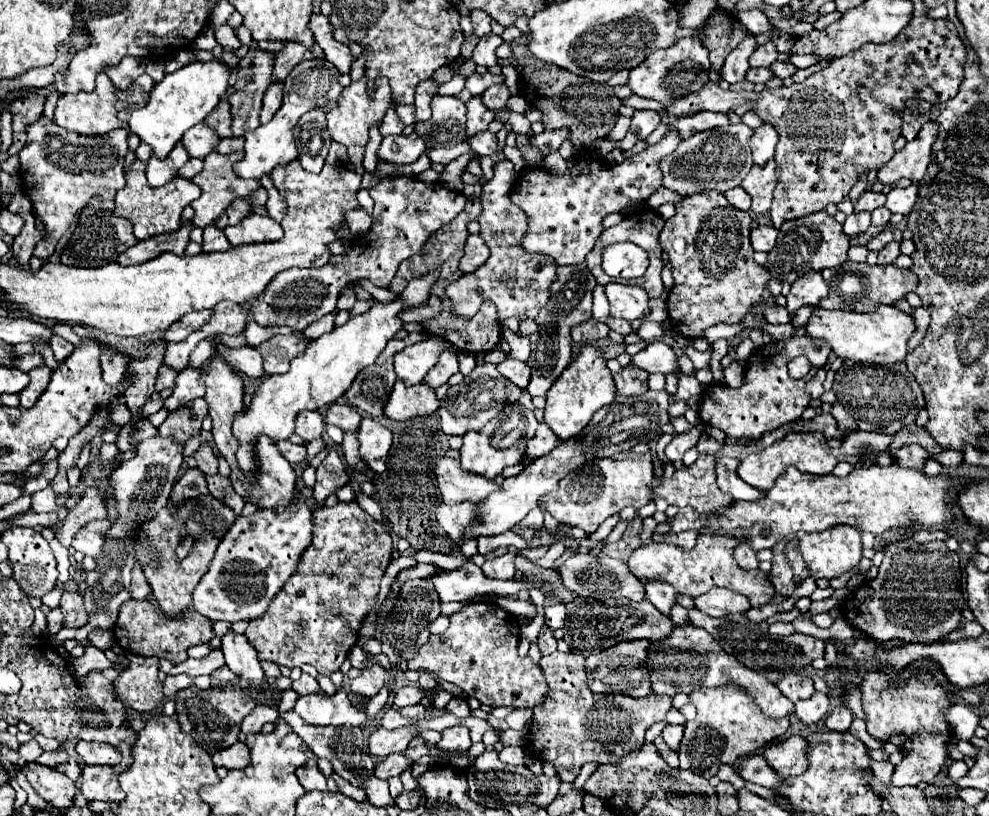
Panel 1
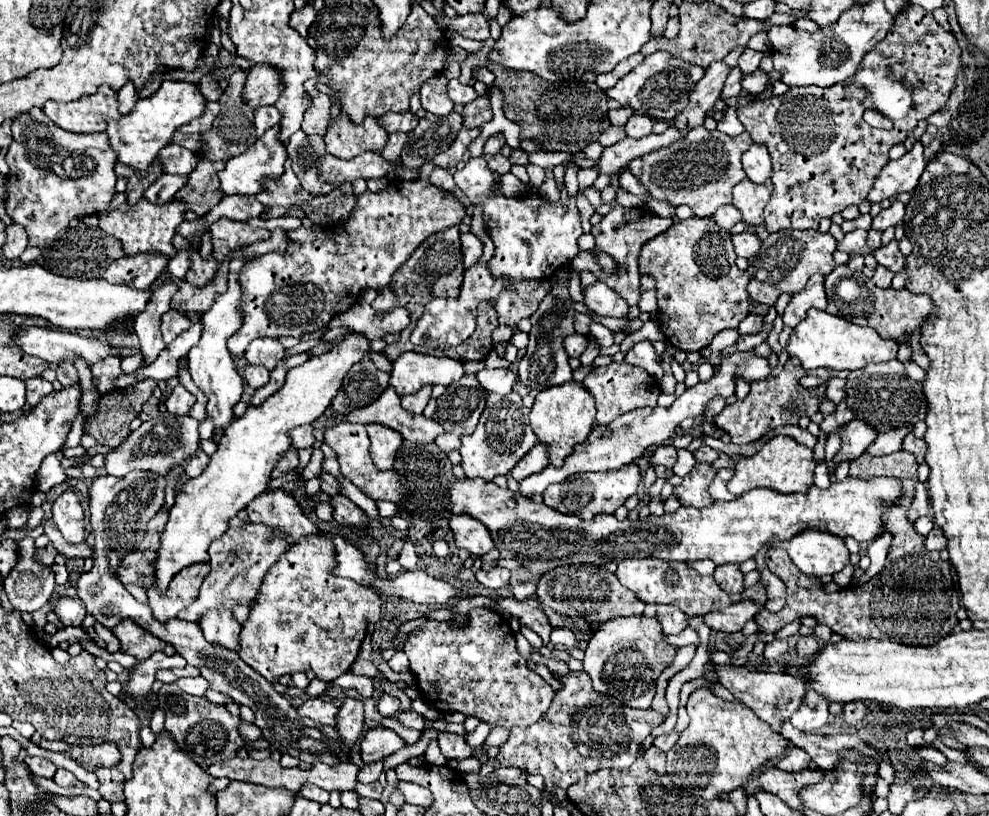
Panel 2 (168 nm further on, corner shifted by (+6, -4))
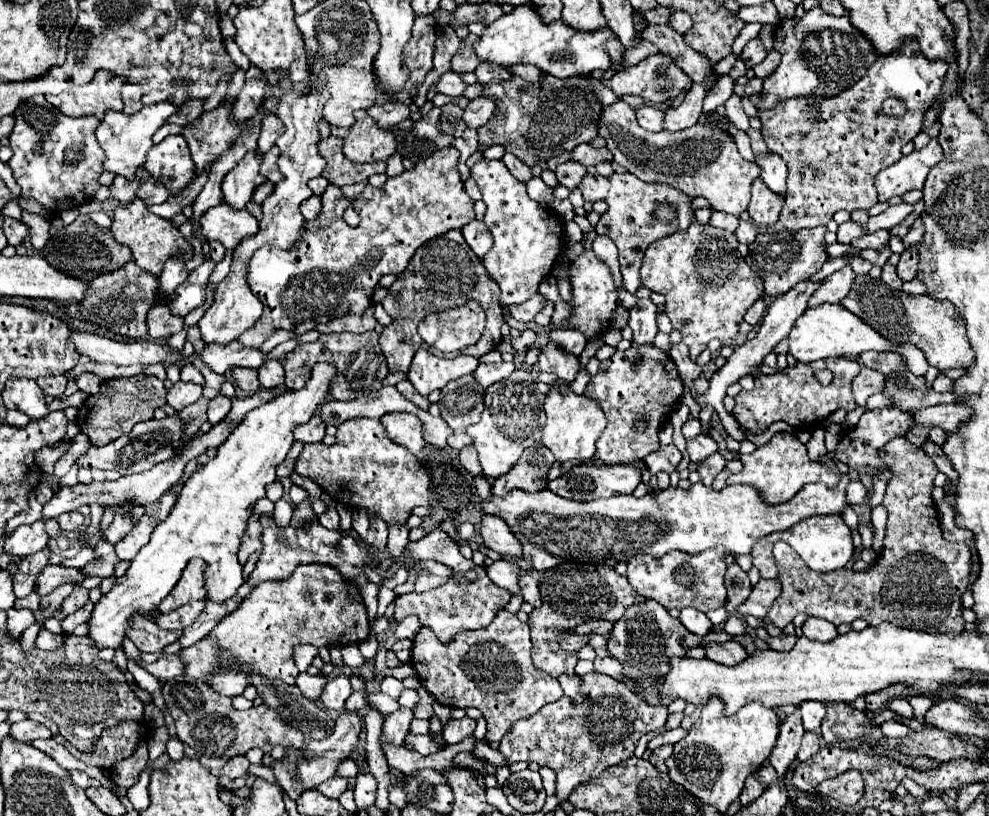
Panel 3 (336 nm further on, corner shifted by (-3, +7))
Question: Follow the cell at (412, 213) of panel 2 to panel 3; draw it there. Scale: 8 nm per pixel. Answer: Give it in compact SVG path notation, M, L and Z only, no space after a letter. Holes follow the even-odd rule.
M440 148L412 170L388 178L382 188L368 184L356 200L348 200L338 186L328 184L322 194L322 212L318 220L308 222L300 244L292 250L262 246L254 252L248 268L248 284L264 304L264 314L238 342L246 348L258 348L276 330L304 334L314 330L316 324L346 316L346 312L366 312L372 304L374 288L384 274L402 274L424 242L448 230L460 230L474 220L474 200L464 190L456 168L458 160L456 148ZM348 206L360 214L358 228L350 228L342 218Z

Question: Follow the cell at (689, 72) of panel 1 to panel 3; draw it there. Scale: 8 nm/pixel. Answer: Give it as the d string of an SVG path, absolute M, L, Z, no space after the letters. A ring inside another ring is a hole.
M654 54L648 56L646 60L642 60L636 66L628 66L618 70L612 80L602 80L604 86L608 86L618 98L622 98L624 94L636 94L642 96L646 102L654 102L654 104L664 104L670 98L676 98L684 88L692 86L692 80L674 64L674 60L670 56L664 54Z

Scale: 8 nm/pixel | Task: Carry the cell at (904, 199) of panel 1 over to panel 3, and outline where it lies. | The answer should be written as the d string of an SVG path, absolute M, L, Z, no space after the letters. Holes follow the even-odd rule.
M898 204L898 206L890 206L886 212L872 216L866 224L864 224L864 232L878 232L878 230L892 230L894 226L898 226L902 220L908 218L908 214L912 214L914 208L912 204Z

